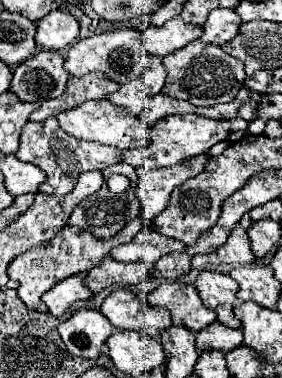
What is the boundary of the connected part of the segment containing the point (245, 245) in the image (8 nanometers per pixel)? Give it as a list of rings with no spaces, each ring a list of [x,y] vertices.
[[[238,223],[228,241],[216,249],[212,255],[196,255],[192,257],[192,267],[202,267],[206,263],[216,263],[216,265],[250,265],[254,263],[256,257],[252,255],[252,249],[250,249],[250,239],[244,231],[244,227]]]

